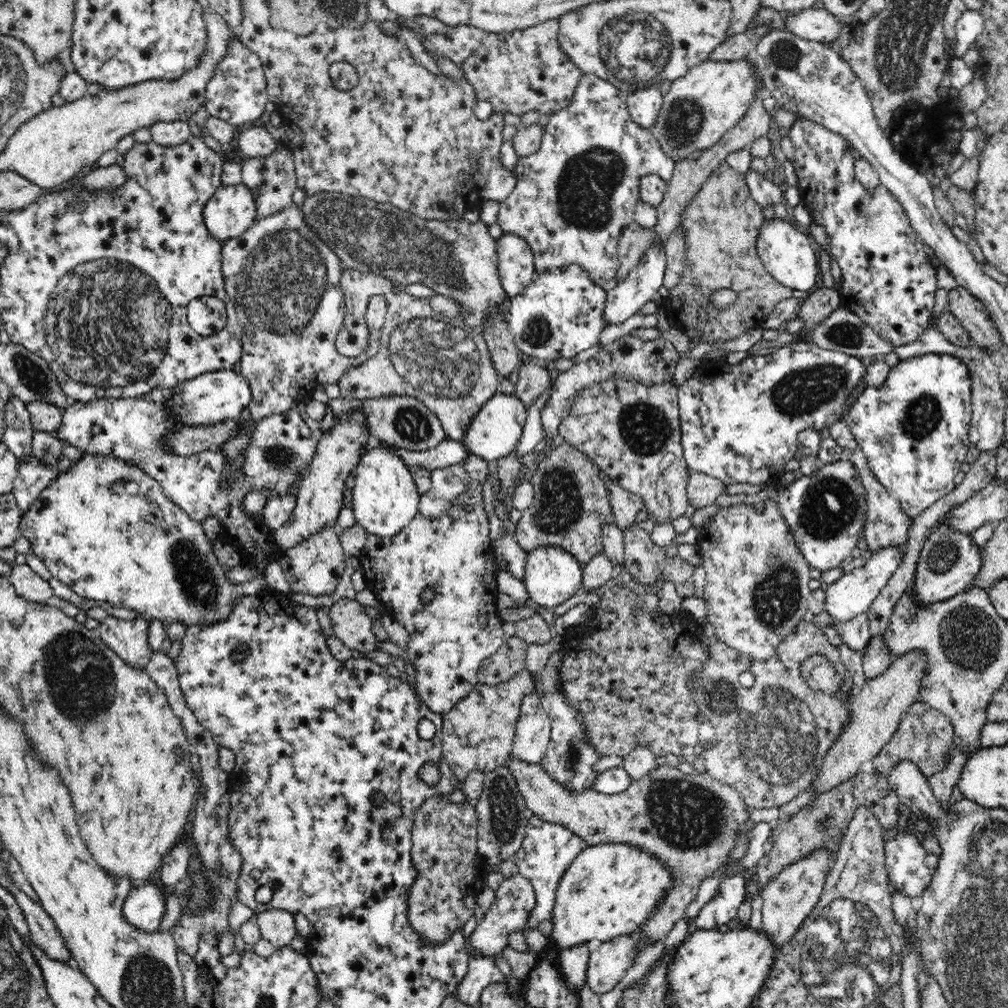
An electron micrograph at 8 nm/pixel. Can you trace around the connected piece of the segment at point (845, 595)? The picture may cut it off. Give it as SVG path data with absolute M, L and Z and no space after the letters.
M908 542L900 547L889 547L878 550L860 568L842 575L836 582L828 585L826 593L826 612L832 616L834 622L846 622L856 618L862 612L869 610L872 601L880 594L886 583L892 578L896 569L900 566L908 548Z

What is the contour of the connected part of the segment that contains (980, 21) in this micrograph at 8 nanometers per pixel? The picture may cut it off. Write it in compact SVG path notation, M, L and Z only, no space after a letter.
M967 10L963 12L955 24L956 43L953 47L955 58L963 56L976 44L976 40L984 30L985 20L980 11Z

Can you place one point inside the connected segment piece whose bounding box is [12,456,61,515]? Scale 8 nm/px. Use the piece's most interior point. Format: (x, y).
(33, 477)

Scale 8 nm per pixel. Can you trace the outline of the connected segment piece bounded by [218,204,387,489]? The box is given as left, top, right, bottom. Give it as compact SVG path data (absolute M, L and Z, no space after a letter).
M290 204L283 211L278 214L273 214L267 216L263 219L258 219L255 223L248 229L244 234L236 238L229 238L227 241L222 243L221 247L222 255L222 265L221 272L224 278L224 285L226 293L230 296L232 302L234 302L234 307L236 308L236 314L240 322L240 327L242 327L242 356L240 360L241 365L241 375L248 381L250 385L250 396L251 402L249 405L250 419L247 423L238 423L238 428L234 430L234 434L230 438L226 438L219 445L219 450L222 451L224 455L224 472L220 474L220 487L222 489L229 489L233 485L233 478L235 477L235 469L233 468L233 462L235 458L242 453L242 450L246 449L251 438L250 426L256 424L260 419L270 417L274 414L284 414L284 412L297 409L299 406L304 404L308 399L310 394L315 388L322 387L323 384L337 384L340 377L349 369L359 364L362 364L366 359L374 357L380 347L380 335L385 322L385 316L387 314L387 303L385 298L381 295L372 295L368 303L366 312L366 323L371 334L369 340L369 346L364 349L362 354L358 354L356 357L345 357L338 353L336 349L337 335L341 331L344 324L344 316L346 313L346 300L343 291L339 287L339 282L341 280L341 268L342 263L339 261L338 256L334 254L334 251L328 245L324 244L321 239L314 234L312 229L308 228L308 225L304 223L302 219L302 211L295 206L295 204Z

